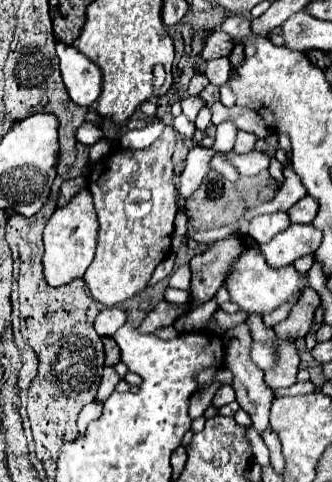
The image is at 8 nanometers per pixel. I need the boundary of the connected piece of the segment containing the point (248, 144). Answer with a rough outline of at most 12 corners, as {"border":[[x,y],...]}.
{"border":[[239,130],[233,151],[244,154],[255,149],[256,136]]}

